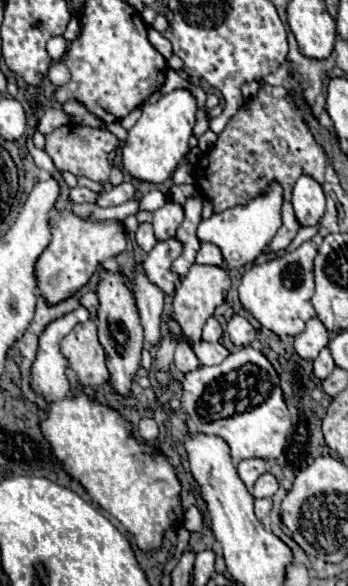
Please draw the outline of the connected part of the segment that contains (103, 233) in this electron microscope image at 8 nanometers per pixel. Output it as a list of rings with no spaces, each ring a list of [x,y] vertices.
[[[60,210],[50,216],[48,226],[52,240],[36,260],[36,284],[48,306],[56,306],[72,298],[88,284],[90,276],[102,266],[104,260],[118,256],[126,248],[126,232],[118,222],[94,224],[78,218],[70,210]]]

